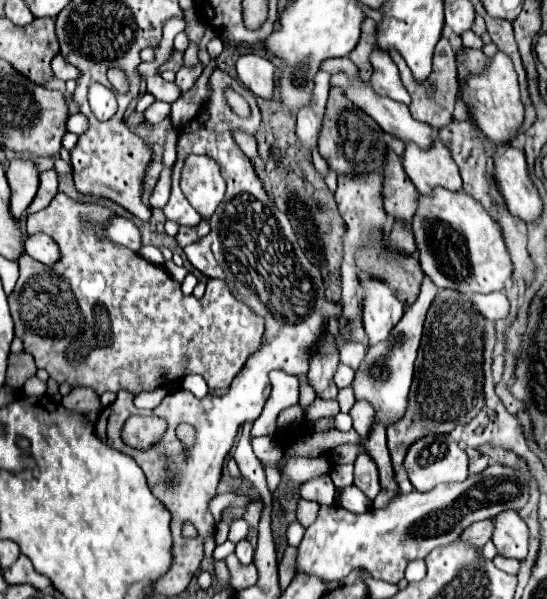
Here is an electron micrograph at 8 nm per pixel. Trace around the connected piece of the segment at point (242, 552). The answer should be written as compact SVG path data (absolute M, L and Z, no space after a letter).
M242 540L242 542L236 544L236 556L238 556L238 560L240 560L242 564L250 564L250 562L252 562L252 558L254 558L254 548L250 546L248 540Z

